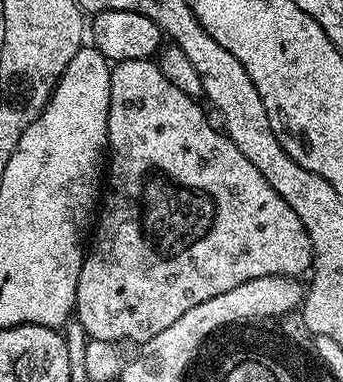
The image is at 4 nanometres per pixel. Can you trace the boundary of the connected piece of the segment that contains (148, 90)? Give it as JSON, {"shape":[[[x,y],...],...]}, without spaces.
{"shape":[[[153,59],[120,60],[110,69],[110,101],[108,102],[108,175],[104,180],[104,195],[100,200],[100,211],[96,216],[96,227],[88,244],[88,251],[82,257],[82,269],[76,286],[76,320],[84,326],[87,337],[92,340],[138,340],[145,342],[156,338],[160,330],[172,326],[176,318],[181,318],[192,306],[200,306],[200,302],[208,302],[208,298],[216,298],[216,294],[225,294],[235,286],[240,286],[252,278],[268,278],[269,276],[301,277],[312,268],[310,239],[296,218],[296,210],[268,186],[264,174],[236,150],[236,146],[226,137],[225,131],[210,125],[208,117],[202,113],[199,101],[195,97],[184,94],[184,90],[172,86],[164,74],[160,74],[157,63]]]}

